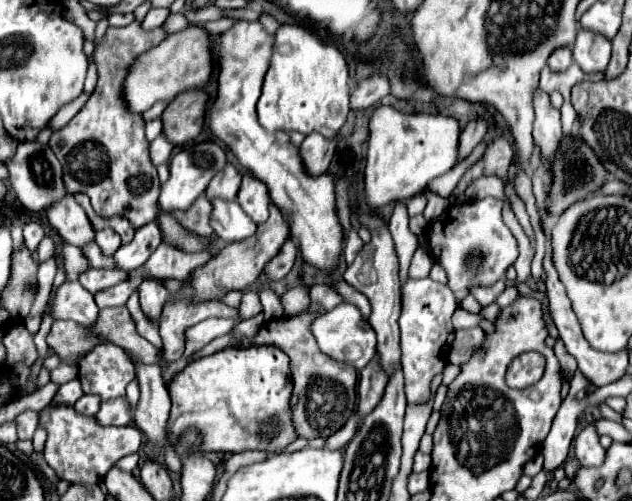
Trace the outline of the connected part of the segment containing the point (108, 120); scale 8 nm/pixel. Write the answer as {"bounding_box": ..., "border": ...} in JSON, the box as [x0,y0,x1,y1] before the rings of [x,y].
{"bounding_box":[49,23,167,229],"border":[[[141,23],[127,27],[109,27],[105,41],[95,49],[99,81],[83,109],[59,131],[51,135],[49,147],[63,163],[63,183],[71,195],[87,193],[97,215],[125,215],[135,229],[155,221],[159,211],[159,177],[149,159],[149,141],[145,139],[143,113],[127,111],[123,99],[123,79],[135,59],[159,45],[167,33],[157,27],[145,31]]]}

